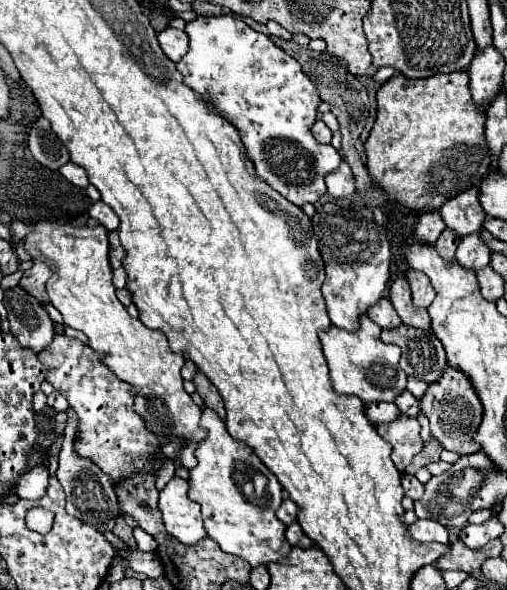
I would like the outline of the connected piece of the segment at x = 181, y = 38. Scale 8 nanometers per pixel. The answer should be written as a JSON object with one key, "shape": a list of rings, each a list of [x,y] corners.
{"shape":[[[165,28],[161,34],[157,34],[157,40],[159,40],[159,46],[165,52],[165,56],[173,62],[179,62],[189,48],[189,42],[187,42],[187,36],[183,30]]]}

